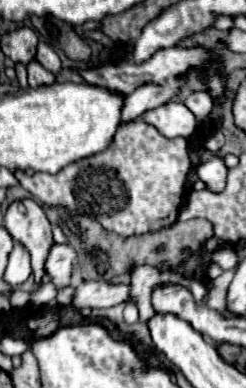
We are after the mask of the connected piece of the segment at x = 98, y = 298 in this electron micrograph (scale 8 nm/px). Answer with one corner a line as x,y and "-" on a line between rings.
82,281
72,295
70,307
80,309
96,309
96,307
112,307
122,301
130,301
130,287
114,285
106,281

